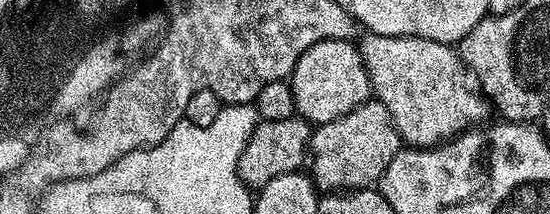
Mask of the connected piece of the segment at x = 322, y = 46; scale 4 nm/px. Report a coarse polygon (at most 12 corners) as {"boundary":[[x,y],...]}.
{"boundary":[[319,40],[295,64],[297,114],[314,127],[371,98],[361,51]]}

